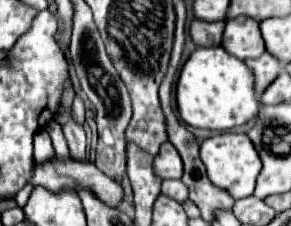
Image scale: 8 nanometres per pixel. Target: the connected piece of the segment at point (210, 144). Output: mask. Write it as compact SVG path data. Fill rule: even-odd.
M223 132L223 134L215 134L215 136L207 138L201 144L201 160L207 168L209 180L215 186L233 194L233 198L245 198L245 196L253 194L255 180L261 172L261 158L259 158L259 154L257 154L257 150L247 134Z

